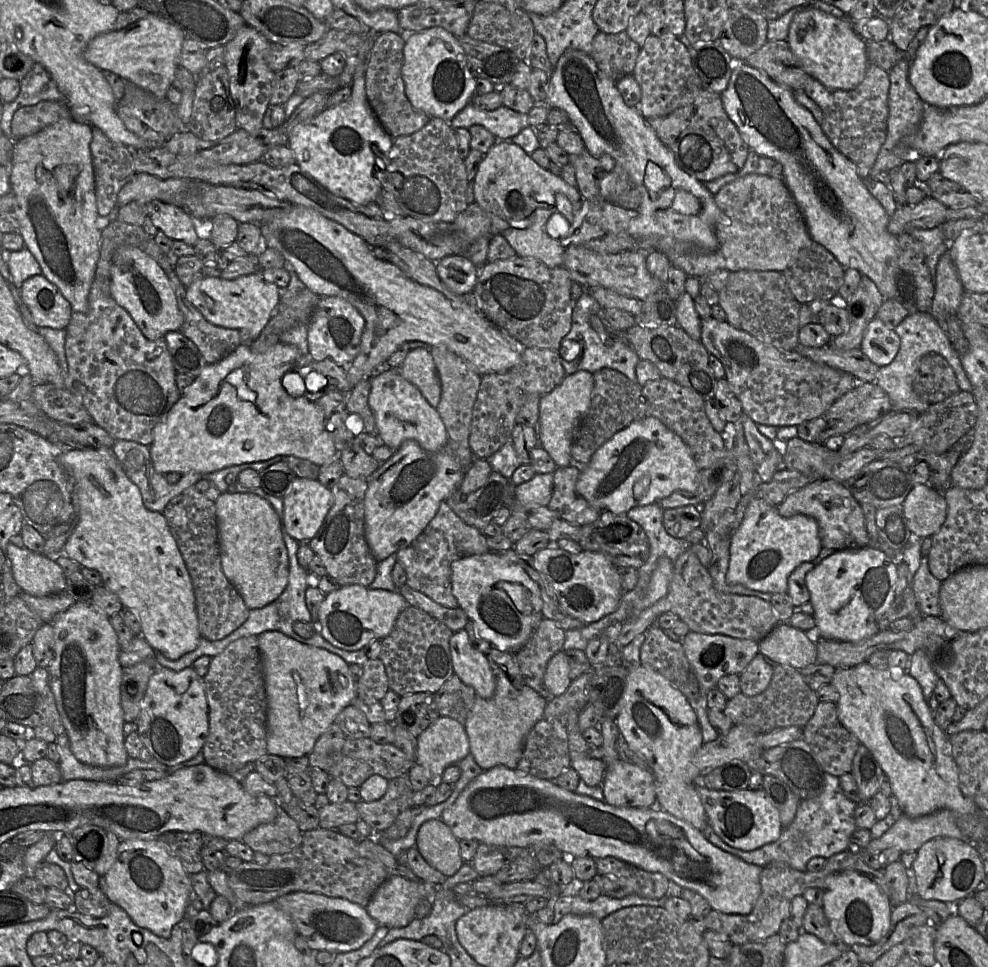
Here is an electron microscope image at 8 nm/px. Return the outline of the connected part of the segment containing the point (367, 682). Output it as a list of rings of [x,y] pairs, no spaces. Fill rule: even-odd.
[[[368,659],[362,669],[363,674],[356,682],[357,699],[365,703],[380,702],[390,689],[383,662],[380,659]]]

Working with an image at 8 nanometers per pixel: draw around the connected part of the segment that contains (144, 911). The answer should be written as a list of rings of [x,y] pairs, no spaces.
[[[159,839],[121,841],[115,862],[109,871],[100,877],[99,888],[111,903],[122,908],[136,925],[162,938],[169,938],[172,928],[185,917],[193,890],[190,875],[183,868],[181,861]]]

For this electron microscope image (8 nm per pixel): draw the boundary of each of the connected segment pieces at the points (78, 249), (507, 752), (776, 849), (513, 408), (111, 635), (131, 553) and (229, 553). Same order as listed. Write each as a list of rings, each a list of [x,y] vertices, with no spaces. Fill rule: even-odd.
[[[61,119],[40,132],[14,141],[10,170],[11,192],[15,195],[17,206],[14,217],[19,223],[18,232],[23,237],[25,246],[33,254],[41,267],[41,275],[53,283],[64,298],[70,303],[73,312],[86,312],[88,310],[88,295],[95,278],[97,262],[100,256],[101,230],[98,228],[98,211],[95,196],[95,178],[90,143],[92,140],[92,126],[89,123],[81,123],[75,119]]]
[[[494,671],[493,674],[496,680],[496,688],[494,695],[489,699],[484,699],[476,695],[474,705],[466,719],[466,722],[464,723],[464,728],[469,739],[470,754],[473,756],[475,762],[481,767],[483,771],[490,770],[497,766],[504,766],[506,768],[515,770],[522,755],[524,740],[529,731],[533,728],[533,726],[542,718],[547,700],[545,697],[543,697],[527,685],[521,686],[519,682],[516,682],[516,680],[505,680],[503,676],[497,676]]]
[[[825,772],[822,792],[810,799],[801,800],[792,823],[782,829],[778,840],[765,844],[752,851],[743,851],[726,844],[713,830],[706,825],[702,831],[705,838],[721,850],[735,855],[747,863],[760,867],[771,863],[782,863],[798,871],[807,871],[806,865],[813,857],[828,859],[834,854],[852,848],[851,837],[857,829],[854,812],[858,803],[846,797],[839,777]]]
[[[536,347],[521,348],[520,363],[505,373],[485,374],[473,407],[469,444],[476,459],[489,459],[511,441],[516,417],[532,394],[540,396],[550,393],[565,378],[566,371],[558,351]]]
[[[75,602],[52,622],[54,652],[48,668],[49,686],[69,738],[73,755],[82,763],[98,767],[118,767],[129,759],[125,749],[125,723],[120,699],[123,667],[119,663],[120,647],[108,615],[91,602]]]
[[[111,448],[67,449],[59,457],[59,463],[67,476],[70,498],[71,492],[73,492],[72,507],[75,506],[77,515],[76,527],[65,543],[63,551],[71,560],[78,563],[79,566],[94,569],[100,573],[103,579],[103,585],[105,585],[111,592],[115,593],[123,607],[129,609],[137,617],[142,628],[142,637],[151,645],[153,649],[155,649],[157,652],[160,652],[163,656],[170,660],[177,660],[184,654],[195,650],[201,639],[201,634],[199,631],[193,584],[183,557],[179,551],[174,537],[169,530],[167,521],[163,514],[150,511],[144,506],[138,486],[127,477],[116,457],[112,453]]]
[[[221,493],[215,501],[222,570],[248,610],[262,608],[285,590],[289,575],[288,551],[280,521],[272,506],[254,494]]]

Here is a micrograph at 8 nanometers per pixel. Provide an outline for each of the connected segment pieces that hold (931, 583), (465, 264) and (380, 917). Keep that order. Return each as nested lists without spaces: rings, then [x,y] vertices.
[[[922,556],[920,566],[913,575],[911,584],[921,615],[942,617],[941,584],[942,582],[930,572],[927,556]]]
[[[450,255],[436,261],[436,272],[449,291],[464,295],[472,293],[478,268],[465,256]]]
[[[390,876],[374,893],[366,911],[379,926],[402,928],[415,918],[415,908],[425,898],[423,884]]]

